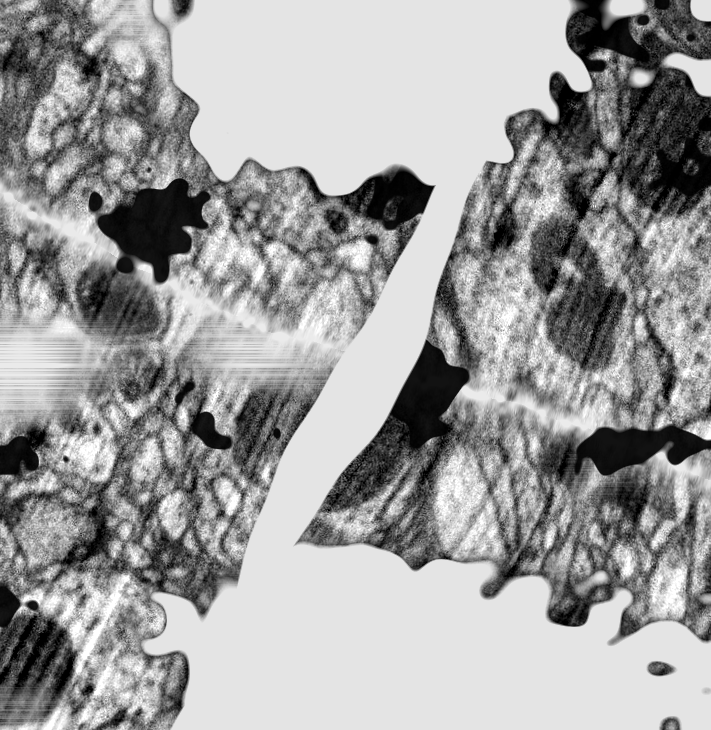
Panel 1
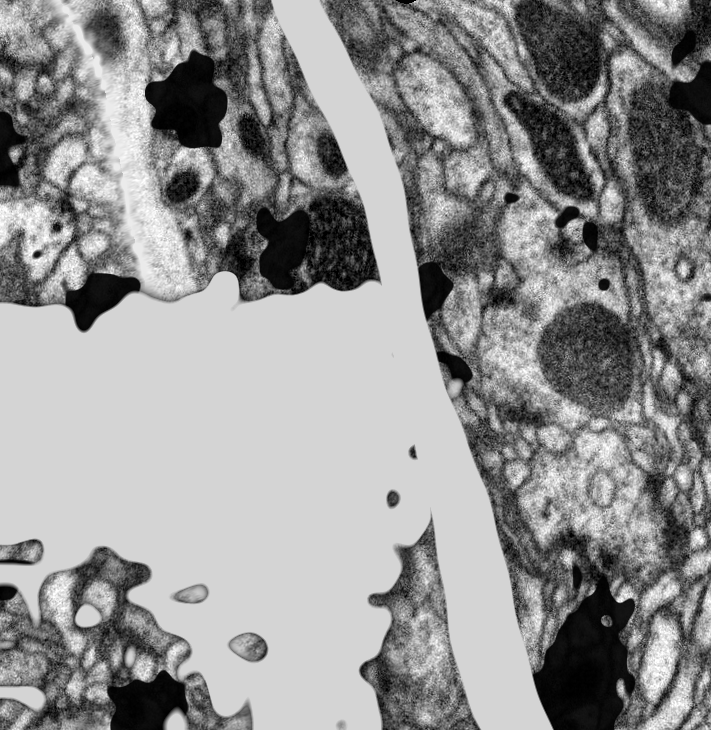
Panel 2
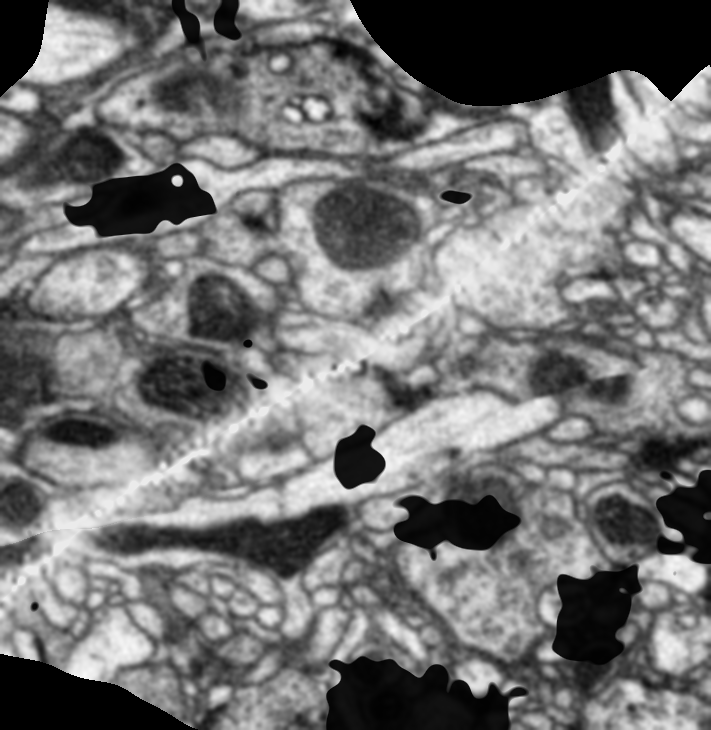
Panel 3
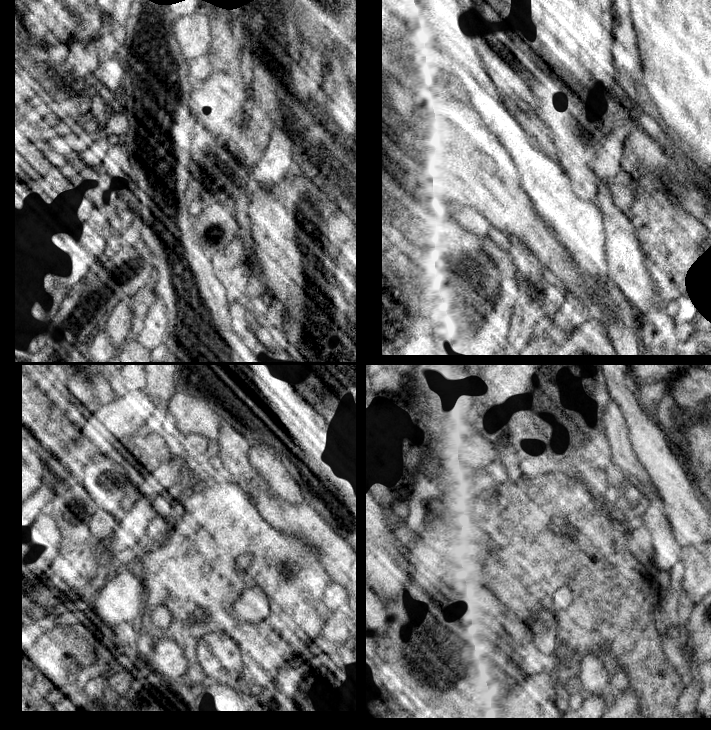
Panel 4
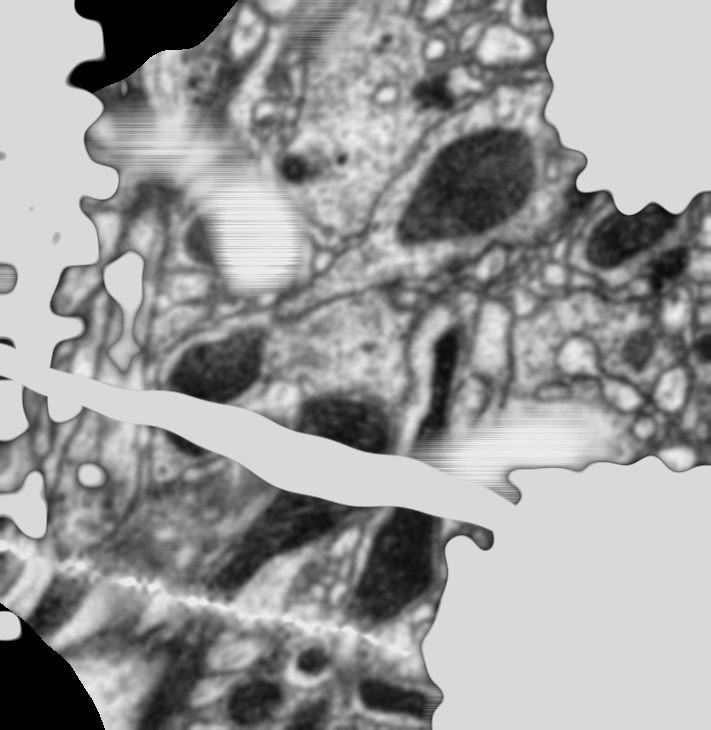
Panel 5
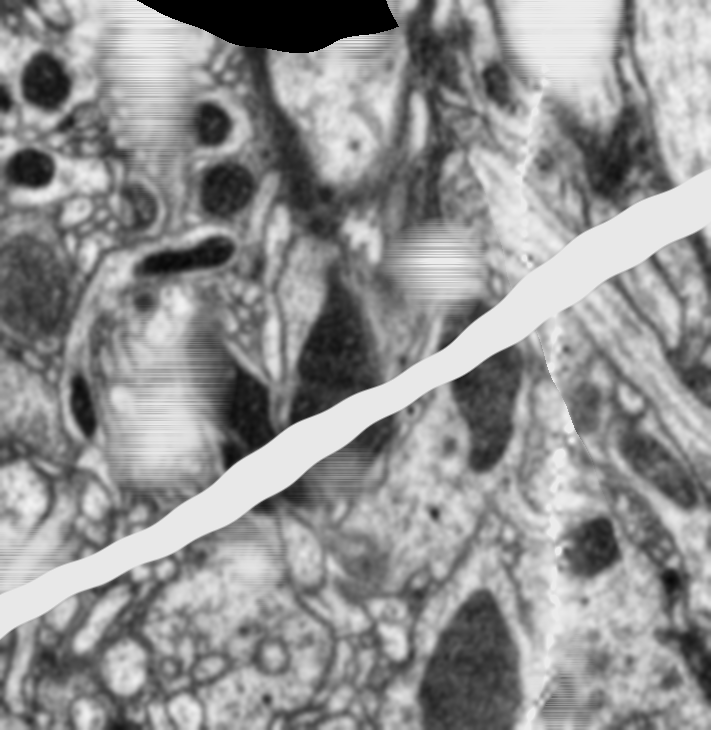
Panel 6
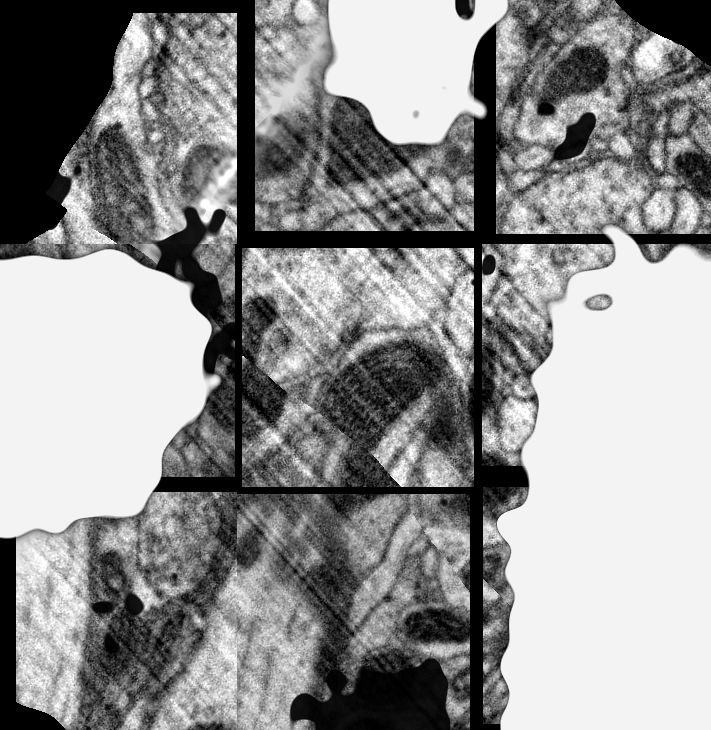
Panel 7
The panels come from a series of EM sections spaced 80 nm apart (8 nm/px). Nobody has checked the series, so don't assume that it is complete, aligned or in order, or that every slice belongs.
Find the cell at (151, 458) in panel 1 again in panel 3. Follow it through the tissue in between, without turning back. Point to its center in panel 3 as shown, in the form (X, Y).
(480, 678)

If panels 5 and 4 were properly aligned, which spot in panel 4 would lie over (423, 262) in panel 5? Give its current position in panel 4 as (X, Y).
(414, 553)

